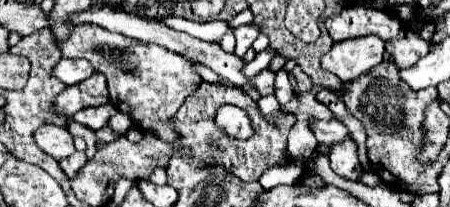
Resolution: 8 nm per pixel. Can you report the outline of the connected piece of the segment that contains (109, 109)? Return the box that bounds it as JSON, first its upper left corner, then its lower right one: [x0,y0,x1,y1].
[72,103,116,131]

